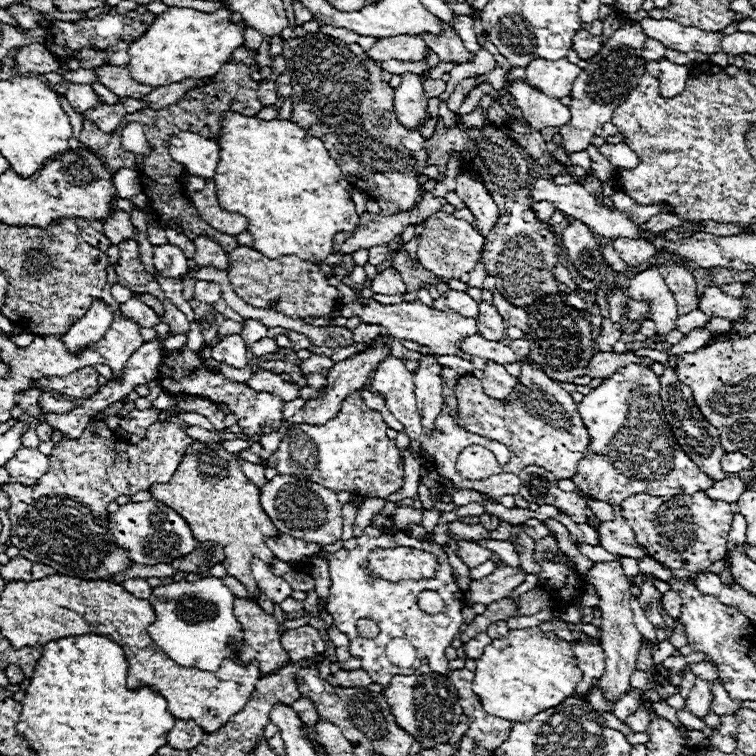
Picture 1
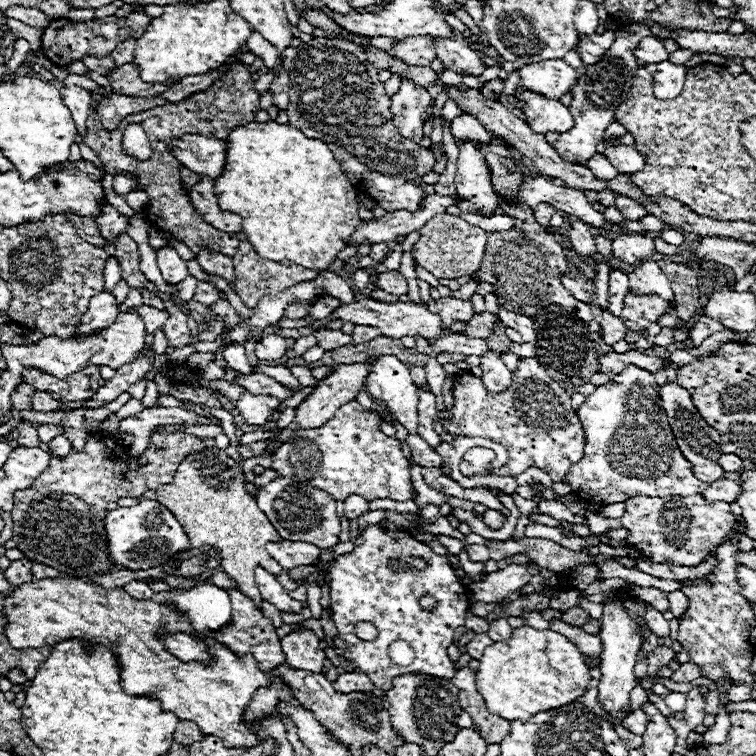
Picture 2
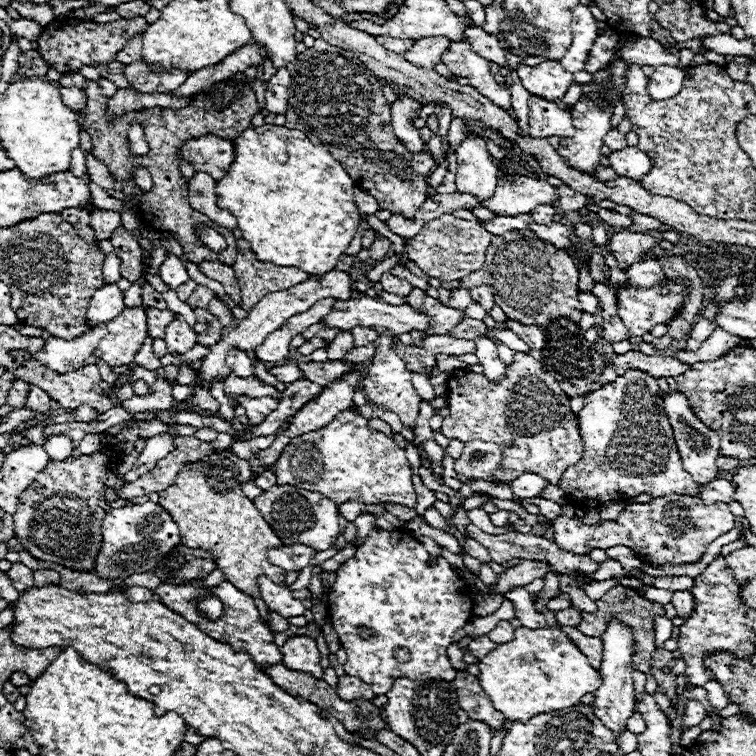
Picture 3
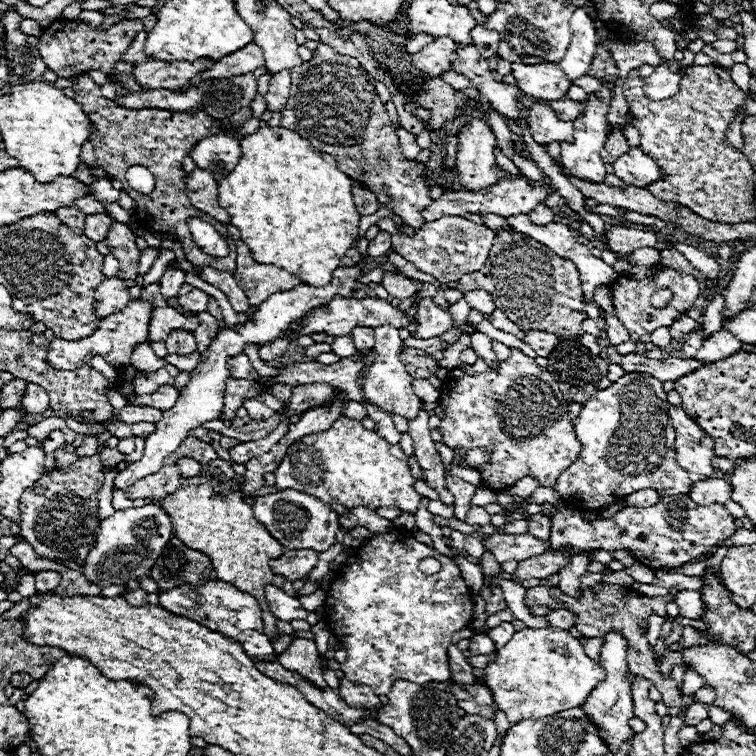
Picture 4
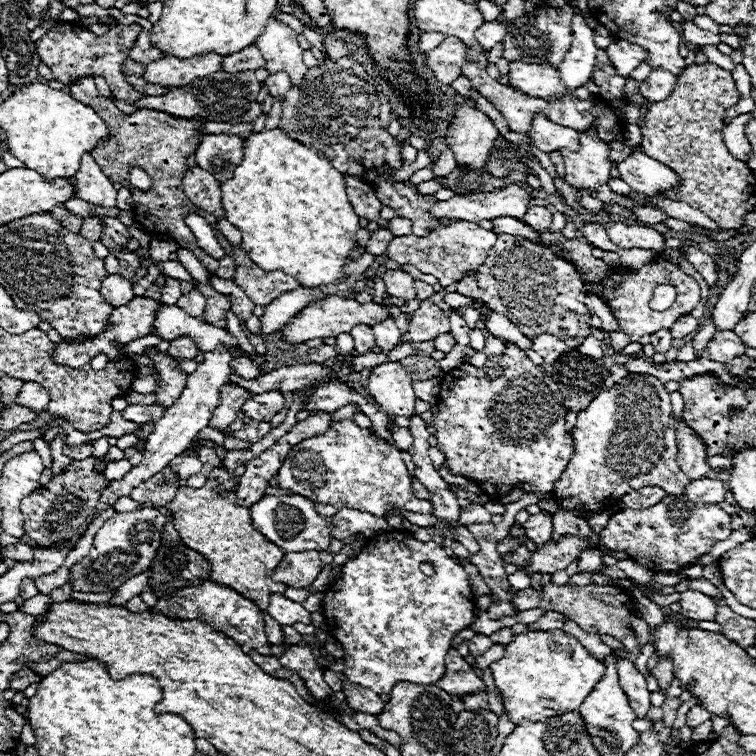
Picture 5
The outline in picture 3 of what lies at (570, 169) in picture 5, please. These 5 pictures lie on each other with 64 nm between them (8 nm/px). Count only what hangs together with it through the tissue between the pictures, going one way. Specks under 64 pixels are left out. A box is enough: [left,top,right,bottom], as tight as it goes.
[558,58,630,172]

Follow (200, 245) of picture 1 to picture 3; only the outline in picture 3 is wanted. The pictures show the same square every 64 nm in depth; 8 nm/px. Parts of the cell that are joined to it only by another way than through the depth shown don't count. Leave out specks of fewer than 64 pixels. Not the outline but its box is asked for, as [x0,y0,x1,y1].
[200,260,240,306]

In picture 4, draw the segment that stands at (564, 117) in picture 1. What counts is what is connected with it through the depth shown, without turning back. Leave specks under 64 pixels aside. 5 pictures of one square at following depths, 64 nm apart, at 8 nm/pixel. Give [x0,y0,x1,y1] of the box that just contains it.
[528,102,574,144]

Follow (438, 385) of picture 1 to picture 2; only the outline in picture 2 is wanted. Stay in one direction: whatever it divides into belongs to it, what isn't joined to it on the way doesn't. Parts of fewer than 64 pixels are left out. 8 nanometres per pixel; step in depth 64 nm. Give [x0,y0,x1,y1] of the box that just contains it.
[418,388,440,446]

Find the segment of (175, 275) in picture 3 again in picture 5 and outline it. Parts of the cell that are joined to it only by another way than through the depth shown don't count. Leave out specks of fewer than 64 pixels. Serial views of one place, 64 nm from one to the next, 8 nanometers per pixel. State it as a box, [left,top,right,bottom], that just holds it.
[162,276,182,304]

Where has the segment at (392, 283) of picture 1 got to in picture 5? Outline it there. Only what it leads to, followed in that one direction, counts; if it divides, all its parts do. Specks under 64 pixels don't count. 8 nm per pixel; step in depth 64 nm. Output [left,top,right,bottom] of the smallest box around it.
[382,270,416,300]

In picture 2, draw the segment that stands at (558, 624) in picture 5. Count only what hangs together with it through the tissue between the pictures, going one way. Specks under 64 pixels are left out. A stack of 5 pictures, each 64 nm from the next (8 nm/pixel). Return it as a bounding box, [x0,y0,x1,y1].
[562,608,590,626]

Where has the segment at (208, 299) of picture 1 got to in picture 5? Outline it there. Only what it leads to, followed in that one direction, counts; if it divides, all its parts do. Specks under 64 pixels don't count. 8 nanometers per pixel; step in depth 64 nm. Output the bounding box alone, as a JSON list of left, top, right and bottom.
[176,290,206,316]

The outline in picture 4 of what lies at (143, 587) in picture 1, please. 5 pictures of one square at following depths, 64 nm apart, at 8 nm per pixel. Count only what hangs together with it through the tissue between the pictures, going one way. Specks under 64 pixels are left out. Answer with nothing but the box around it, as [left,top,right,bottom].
[124,588,148,606]

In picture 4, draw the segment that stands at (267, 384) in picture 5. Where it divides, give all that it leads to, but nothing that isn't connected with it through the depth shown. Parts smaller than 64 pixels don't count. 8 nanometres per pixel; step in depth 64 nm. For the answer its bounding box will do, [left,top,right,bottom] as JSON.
[276,358,364,402]

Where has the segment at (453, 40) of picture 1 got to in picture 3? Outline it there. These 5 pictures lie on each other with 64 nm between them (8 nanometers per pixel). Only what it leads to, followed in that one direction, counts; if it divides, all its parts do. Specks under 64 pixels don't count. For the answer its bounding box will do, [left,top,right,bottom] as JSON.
[442,40,510,110]

